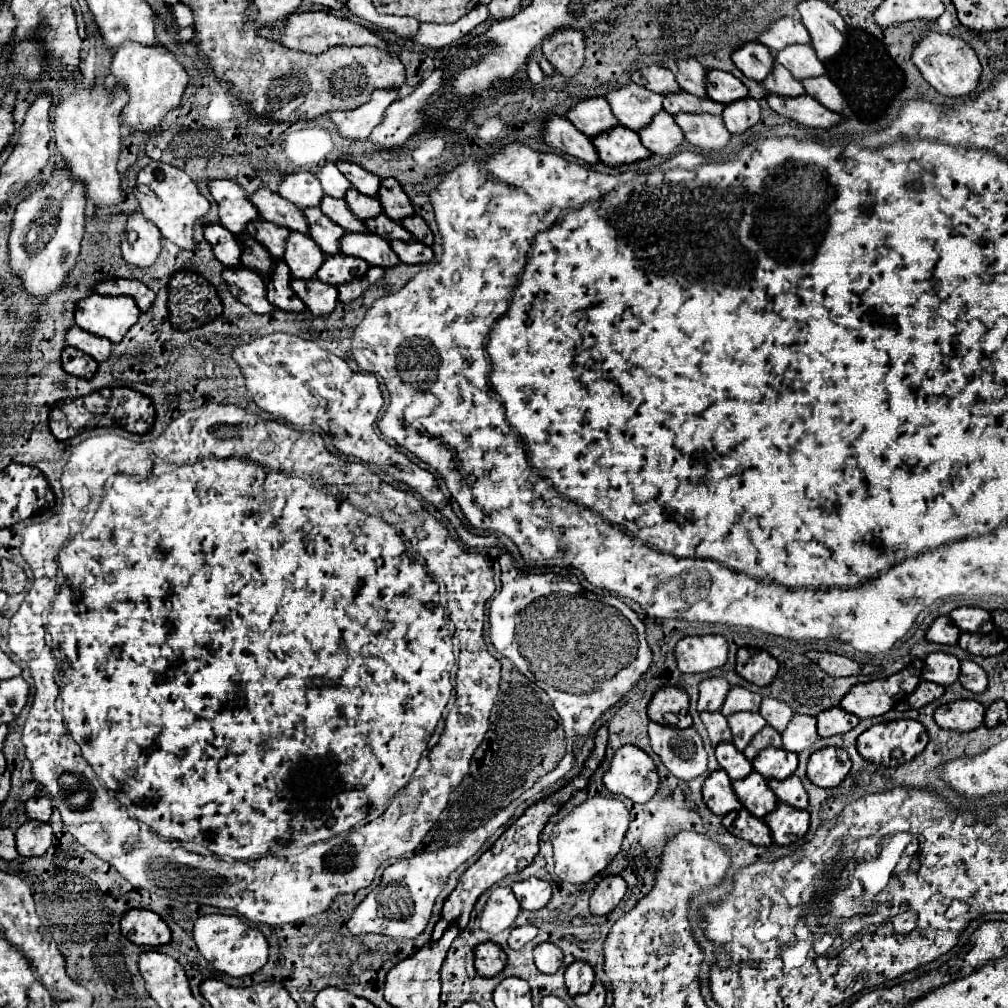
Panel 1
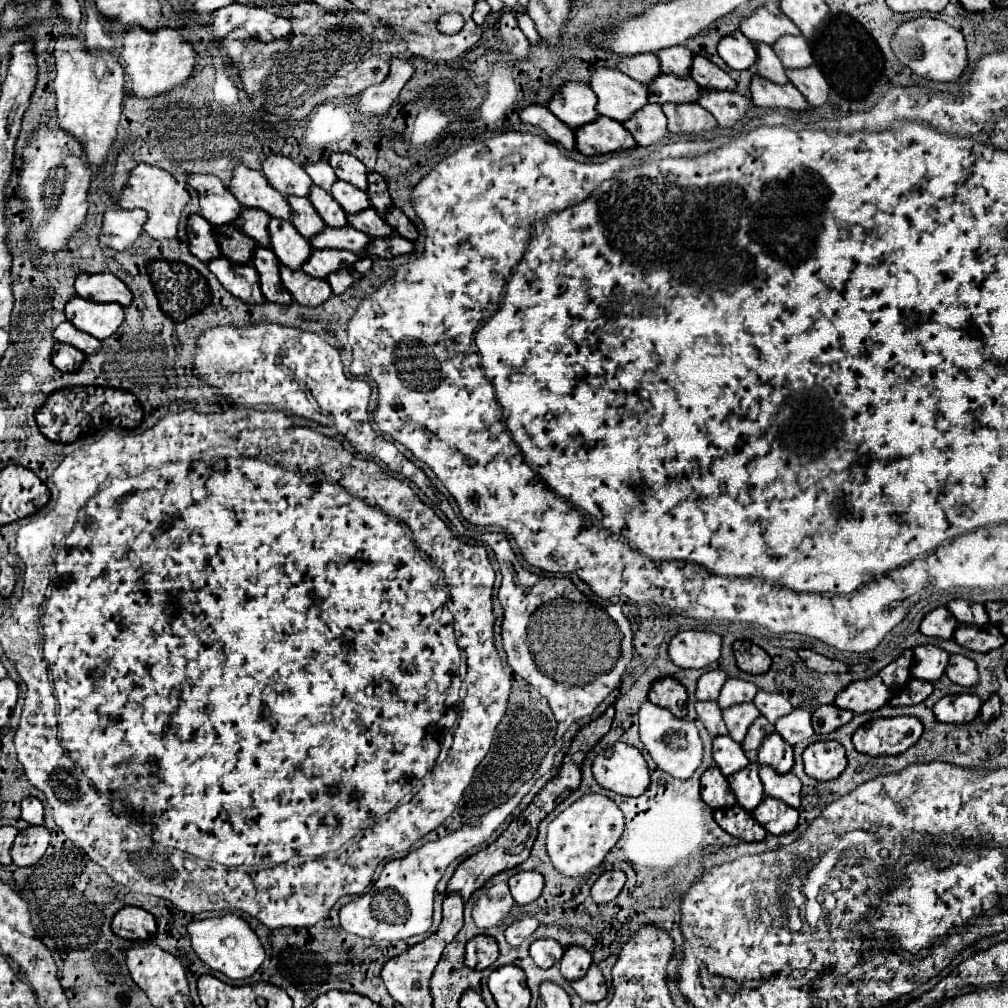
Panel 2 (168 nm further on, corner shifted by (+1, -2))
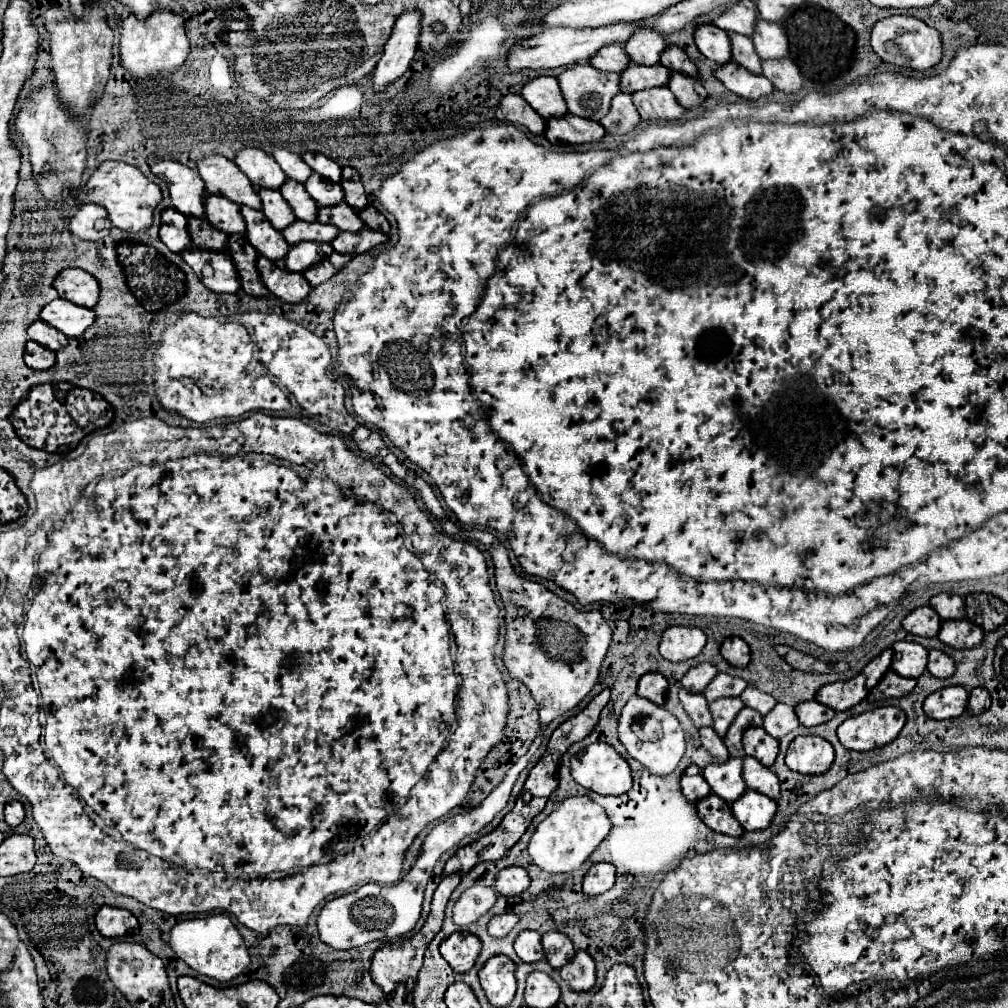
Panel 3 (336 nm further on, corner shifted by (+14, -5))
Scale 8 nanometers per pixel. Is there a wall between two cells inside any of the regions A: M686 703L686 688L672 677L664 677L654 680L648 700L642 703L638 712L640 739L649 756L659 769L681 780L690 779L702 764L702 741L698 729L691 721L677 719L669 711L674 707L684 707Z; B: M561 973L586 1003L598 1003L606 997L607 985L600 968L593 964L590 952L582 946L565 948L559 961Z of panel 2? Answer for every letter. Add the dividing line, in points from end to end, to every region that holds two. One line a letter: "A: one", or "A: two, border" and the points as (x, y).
A: two, border (646, 700), (657, 704), (668, 709)
B: two, border (592, 963), (583, 976), (570, 981)

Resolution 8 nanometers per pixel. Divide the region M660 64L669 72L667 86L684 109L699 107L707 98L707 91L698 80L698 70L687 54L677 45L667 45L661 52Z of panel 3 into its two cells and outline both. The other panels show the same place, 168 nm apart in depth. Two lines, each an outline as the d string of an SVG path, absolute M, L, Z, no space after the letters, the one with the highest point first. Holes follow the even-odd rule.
M667 45L661 52L660 64L669 71L683 72L691 77L698 77L698 70L695 64L689 60L687 54L677 45Z
M670 71L667 86L677 99L677 103L684 109L699 107L707 98L707 91L698 77L691 77L683 72Z

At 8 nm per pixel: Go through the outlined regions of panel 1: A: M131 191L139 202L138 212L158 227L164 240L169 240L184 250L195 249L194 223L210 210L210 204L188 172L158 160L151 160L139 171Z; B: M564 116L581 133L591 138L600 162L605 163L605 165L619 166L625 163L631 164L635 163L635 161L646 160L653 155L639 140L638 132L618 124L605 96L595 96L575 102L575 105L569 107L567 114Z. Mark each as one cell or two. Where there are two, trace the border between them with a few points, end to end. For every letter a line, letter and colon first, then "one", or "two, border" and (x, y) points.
A: one
B: two, border (617, 123), (614, 127), (603, 130), (591, 138)

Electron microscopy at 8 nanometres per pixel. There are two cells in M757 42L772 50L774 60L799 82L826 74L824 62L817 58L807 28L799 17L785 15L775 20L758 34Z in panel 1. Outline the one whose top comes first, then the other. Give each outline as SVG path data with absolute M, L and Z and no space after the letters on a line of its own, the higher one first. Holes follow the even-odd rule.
M785 15L762 30L757 36L757 42L776 53L795 43L811 44L811 39L799 17Z
M810 44L790 45L779 52L773 53L774 60L781 63L790 71L795 79L807 79L810 77L820 77L826 74L824 62L817 58L817 54Z

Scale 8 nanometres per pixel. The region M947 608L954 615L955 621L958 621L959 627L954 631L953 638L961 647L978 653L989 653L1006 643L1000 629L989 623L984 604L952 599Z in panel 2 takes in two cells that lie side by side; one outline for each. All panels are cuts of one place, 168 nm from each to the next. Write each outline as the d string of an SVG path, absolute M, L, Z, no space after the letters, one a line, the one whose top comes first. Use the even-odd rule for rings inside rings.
M952 599L948 602L947 608L952 612L955 621L958 621L959 625L980 627L989 623L989 617L984 604L973 603L967 600L963 601L963 599Z
M992 623L980 627L959 625L953 638L961 647L978 653L994 652L1006 643L1000 629Z

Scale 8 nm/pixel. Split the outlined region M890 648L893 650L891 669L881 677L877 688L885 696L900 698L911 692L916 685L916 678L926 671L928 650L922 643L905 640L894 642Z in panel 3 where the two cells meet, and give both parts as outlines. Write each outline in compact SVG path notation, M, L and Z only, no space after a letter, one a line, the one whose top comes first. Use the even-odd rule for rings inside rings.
M903 640L894 642L890 648L893 650L891 669L897 672L897 675L916 679L926 671L928 650L923 647L922 643Z
M890 669L881 677L880 682L877 684L877 688L879 688L885 696L900 698L900 696L909 694L914 688L914 685L916 685L916 679L899 676L897 672Z

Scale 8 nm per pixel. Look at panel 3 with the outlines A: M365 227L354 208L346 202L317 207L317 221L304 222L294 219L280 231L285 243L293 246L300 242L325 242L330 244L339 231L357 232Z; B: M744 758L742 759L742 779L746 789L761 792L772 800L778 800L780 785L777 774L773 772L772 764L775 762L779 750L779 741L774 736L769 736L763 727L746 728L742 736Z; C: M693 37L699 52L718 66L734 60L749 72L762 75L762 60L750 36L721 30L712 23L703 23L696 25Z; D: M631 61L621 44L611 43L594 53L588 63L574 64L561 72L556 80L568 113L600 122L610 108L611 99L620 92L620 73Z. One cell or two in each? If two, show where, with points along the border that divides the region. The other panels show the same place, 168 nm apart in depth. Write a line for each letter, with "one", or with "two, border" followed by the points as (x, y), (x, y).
A: two, border (317, 221), (331, 223), (339, 230)
B: two, border (744, 757), (752, 756), (764, 765), (771, 767)
C: two, border (727, 31), (729, 45), (732, 59)
D: two, border (588, 63), (602, 71), (613, 71), (619, 74)

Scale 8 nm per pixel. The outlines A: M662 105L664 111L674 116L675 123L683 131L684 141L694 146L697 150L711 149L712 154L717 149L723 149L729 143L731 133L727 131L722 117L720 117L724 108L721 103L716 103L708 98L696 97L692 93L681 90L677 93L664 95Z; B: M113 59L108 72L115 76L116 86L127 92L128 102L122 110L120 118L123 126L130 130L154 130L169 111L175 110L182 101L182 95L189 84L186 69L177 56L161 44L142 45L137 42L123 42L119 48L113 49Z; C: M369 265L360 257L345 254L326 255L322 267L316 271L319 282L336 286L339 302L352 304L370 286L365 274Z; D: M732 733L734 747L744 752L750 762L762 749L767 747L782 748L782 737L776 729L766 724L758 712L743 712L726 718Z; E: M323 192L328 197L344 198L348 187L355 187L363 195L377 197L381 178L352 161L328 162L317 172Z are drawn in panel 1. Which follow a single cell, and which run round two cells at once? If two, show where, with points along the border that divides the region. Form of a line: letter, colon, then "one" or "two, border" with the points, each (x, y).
A: two, border (674, 116), (678, 112), (709, 113), (719, 116)
B: one
C: two, border (363, 278), (341, 282), (336, 286)
D: two, border (766, 724), (748, 742), (743, 749), (744, 751)
E: two, border (335, 162), (334, 165), (351, 186)

